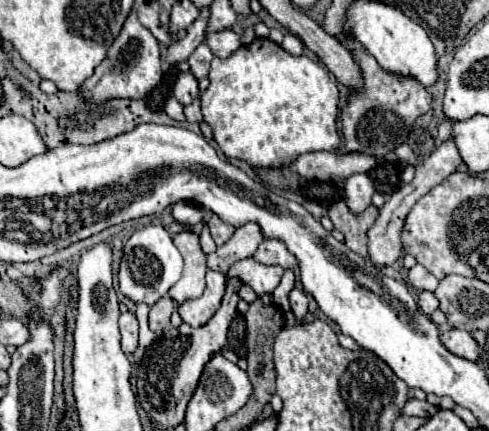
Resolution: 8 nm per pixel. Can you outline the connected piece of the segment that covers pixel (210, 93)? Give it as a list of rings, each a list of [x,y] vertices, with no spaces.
[[[256,38],[252,44],[240,46],[228,58],[214,58],[208,78],[210,86],[200,96],[202,114],[226,158],[244,160],[254,168],[280,168],[304,152],[336,150],[342,144],[336,130],[338,86],[320,64],[304,54],[292,56],[272,40]]]

